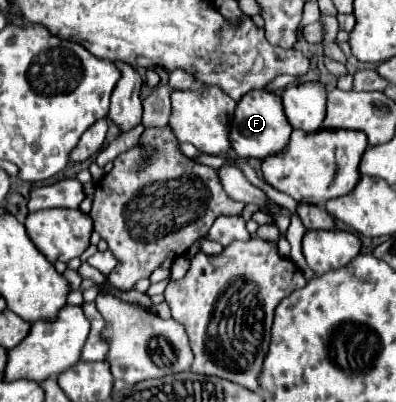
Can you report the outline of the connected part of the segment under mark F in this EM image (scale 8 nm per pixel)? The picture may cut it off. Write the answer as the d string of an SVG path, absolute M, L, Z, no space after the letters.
M248 91L238 101L238 107L234 113L234 121L230 127L230 147L242 159L248 159L248 157L266 159L282 151L282 147L290 139L290 133L292 133L292 127L282 111L280 95L270 91Z

